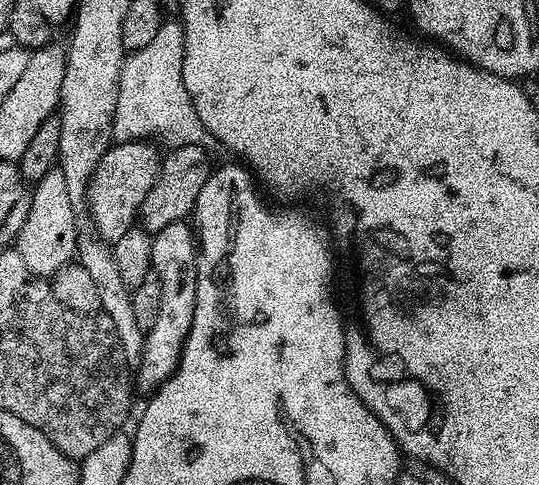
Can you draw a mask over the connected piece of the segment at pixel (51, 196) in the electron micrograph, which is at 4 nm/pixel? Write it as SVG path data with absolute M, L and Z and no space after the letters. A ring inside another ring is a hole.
M57 169L50 170L33 188L30 217L22 226L21 238L31 239L34 243L19 242L16 247L18 255L24 257L24 265L28 265L32 274L39 277L52 277L65 263L75 258L75 244L62 243L65 239L75 238L74 215L76 215L76 209L68 197L68 189L64 185L62 172Z

